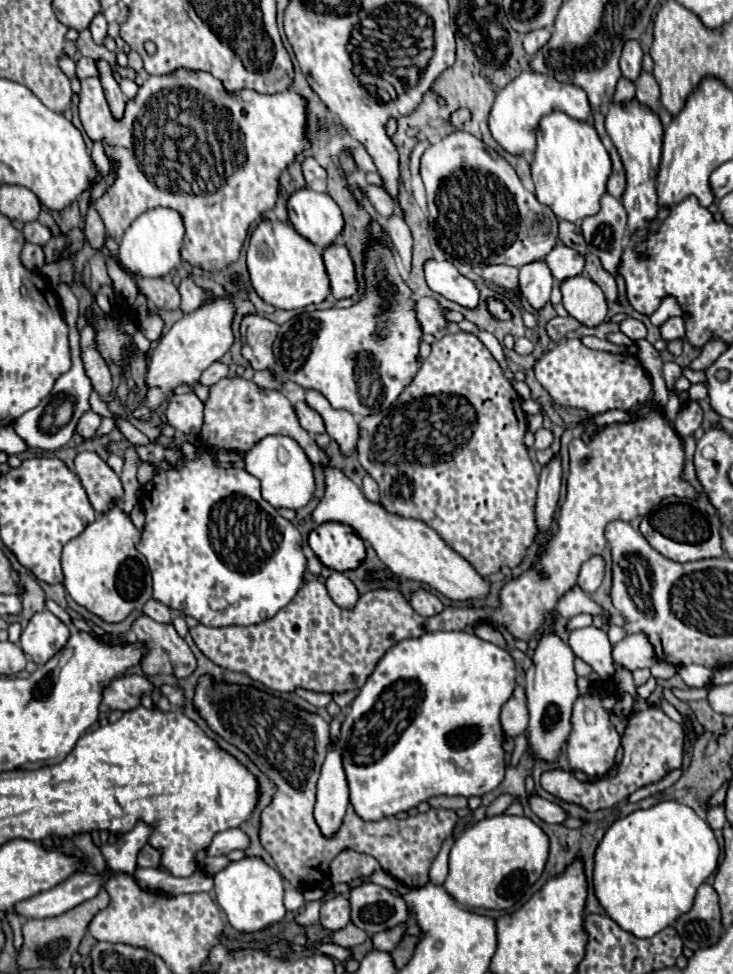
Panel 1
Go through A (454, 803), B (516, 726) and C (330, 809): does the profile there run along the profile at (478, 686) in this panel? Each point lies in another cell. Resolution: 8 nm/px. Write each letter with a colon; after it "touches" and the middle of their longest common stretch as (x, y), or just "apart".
A: touches (448, 794)
B: touches (501, 708)
C: touches (345, 772)

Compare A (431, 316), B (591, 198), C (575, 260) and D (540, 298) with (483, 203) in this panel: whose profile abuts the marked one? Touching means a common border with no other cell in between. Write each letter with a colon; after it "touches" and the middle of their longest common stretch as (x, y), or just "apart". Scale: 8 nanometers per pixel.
A: apart
B: touches (547, 206)
C: touches (550, 249)
D: touches (531, 262)

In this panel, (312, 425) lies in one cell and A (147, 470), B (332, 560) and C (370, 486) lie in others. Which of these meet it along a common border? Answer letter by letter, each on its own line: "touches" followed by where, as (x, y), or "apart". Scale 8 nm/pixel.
A: apart
B: apart
C: apart

